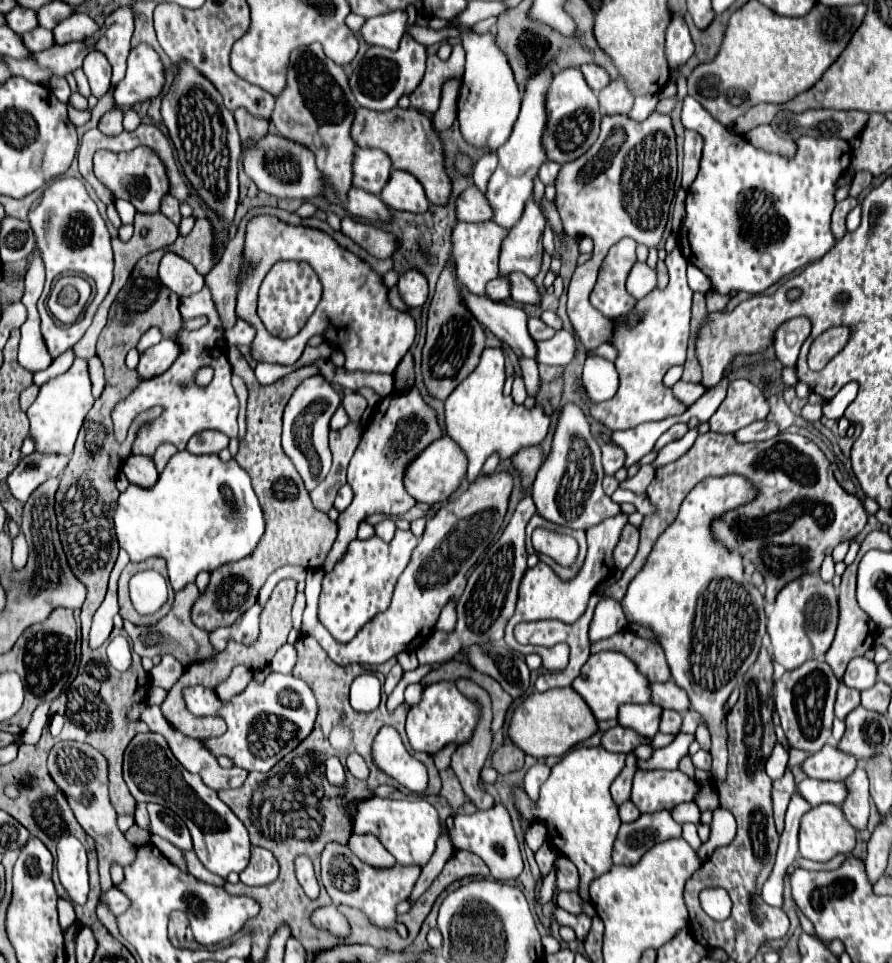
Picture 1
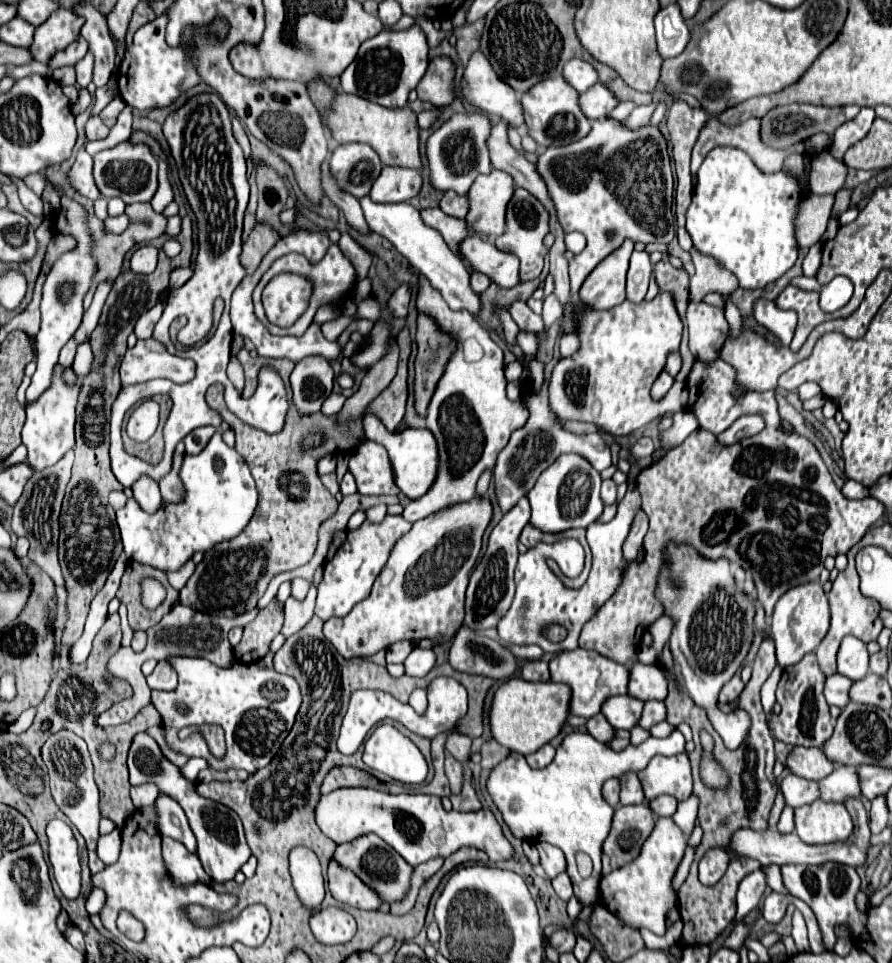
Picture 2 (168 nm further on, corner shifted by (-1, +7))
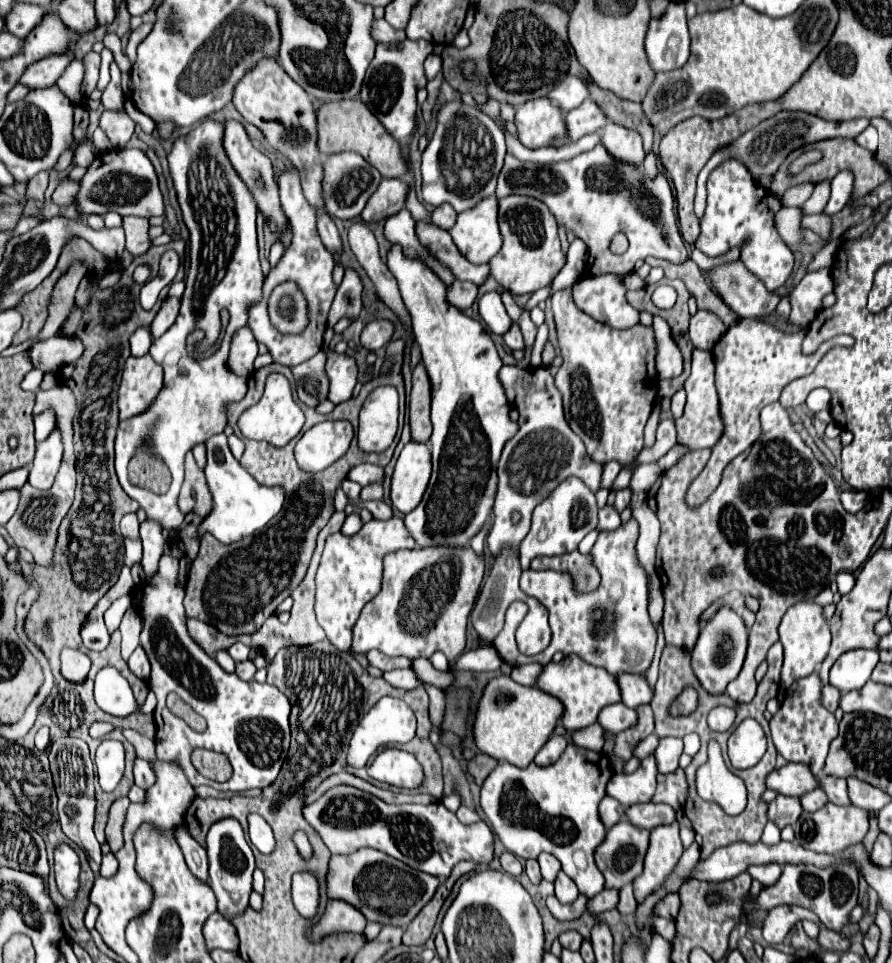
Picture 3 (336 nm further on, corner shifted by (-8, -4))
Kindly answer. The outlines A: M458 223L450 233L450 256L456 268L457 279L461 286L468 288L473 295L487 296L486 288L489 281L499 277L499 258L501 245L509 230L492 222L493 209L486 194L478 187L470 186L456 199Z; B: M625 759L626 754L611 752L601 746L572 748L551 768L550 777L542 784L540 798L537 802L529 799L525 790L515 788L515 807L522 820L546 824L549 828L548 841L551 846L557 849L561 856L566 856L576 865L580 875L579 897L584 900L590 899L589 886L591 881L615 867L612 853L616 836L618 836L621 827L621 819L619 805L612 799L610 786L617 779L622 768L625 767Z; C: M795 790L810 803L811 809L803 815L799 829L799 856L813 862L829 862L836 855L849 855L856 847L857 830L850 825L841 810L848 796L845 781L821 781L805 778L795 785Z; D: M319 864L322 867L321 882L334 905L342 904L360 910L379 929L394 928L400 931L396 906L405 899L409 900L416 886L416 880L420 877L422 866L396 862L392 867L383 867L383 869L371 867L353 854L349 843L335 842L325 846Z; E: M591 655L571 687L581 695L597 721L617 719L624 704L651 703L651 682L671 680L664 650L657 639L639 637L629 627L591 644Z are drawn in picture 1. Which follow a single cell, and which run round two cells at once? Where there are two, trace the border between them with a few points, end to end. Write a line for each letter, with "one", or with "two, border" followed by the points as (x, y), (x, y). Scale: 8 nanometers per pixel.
A: two, border (490, 220), (474, 222), (459, 222)
B: one
C: two, border (840, 806), (832, 802), (823, 802), (811, 807)
D: one
E: two, border (591, 654), (604, 650), (618, 650), (625, 654), (650, 682)

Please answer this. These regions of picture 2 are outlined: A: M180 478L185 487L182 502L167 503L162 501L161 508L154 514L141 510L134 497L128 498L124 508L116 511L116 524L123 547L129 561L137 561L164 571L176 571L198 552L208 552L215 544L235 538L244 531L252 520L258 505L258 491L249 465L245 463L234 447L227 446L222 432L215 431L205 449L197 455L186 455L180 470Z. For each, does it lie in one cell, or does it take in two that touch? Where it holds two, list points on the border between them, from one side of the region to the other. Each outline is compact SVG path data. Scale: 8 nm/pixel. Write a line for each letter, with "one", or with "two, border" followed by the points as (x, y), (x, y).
A: one

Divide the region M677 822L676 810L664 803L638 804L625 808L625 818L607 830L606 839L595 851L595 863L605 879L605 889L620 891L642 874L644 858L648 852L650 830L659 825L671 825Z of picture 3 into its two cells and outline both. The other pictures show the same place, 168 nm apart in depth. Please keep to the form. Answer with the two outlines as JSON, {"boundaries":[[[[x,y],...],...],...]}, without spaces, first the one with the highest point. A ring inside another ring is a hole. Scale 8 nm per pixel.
{"boundaries":[[[[664,803],[638,804],[632,808],[625,808],[625,818],[642,829],[655,829],[659,825],[671,825],[677,822],[676,810]]],[[[626,818],[607,830],[606,839],[595,851],[595,863],[605,879],[605,889],[619,892],[642,874],[649,842],[650,830],[632,825]]]]}

